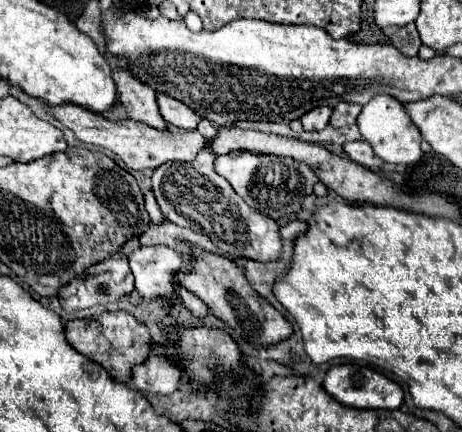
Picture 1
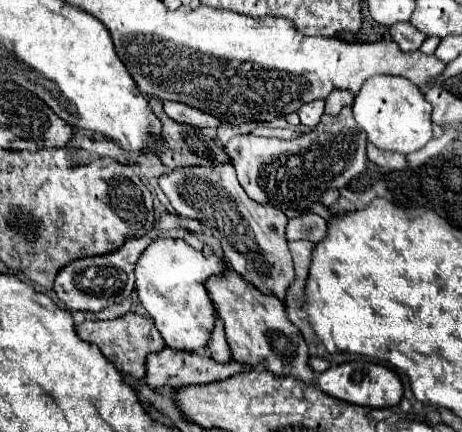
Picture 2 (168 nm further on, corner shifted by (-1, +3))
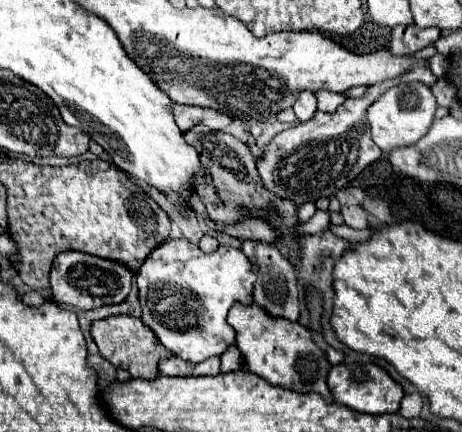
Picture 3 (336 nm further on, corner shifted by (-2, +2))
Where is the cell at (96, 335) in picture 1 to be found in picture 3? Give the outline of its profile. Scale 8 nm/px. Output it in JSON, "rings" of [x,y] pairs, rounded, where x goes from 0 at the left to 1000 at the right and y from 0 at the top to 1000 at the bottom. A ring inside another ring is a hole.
{"rings":[[[240,731],[227,741],[210,741],[197,755],[197,778],[223,819],[249,852],[275,856],[288,875],[327,880],[340,870],[340,838],[348,829],[366,829],[370,815],[340,787],[335,769],[305,745],[305,736],[288,731]]]}

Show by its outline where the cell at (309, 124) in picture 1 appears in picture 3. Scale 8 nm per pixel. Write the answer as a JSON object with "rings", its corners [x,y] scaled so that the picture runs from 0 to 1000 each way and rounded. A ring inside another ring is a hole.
{"rings":[[[652,213],[643,236],[634,241],[634,255],[639,255],[639,269],[647,282],[665,282],[677,273],[677,264],[686,259],[686,227],[677,213]]]}

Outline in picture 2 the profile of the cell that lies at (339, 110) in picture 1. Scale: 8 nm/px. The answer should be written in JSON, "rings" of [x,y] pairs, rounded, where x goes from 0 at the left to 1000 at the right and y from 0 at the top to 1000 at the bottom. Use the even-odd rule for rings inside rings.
{"rings":[[[719,211],[710,225],[706,225],[706,266],[727,266],[736,262],[740,248],[749,243],[762,243],[766,234],[766,215],[758,211]]]}

